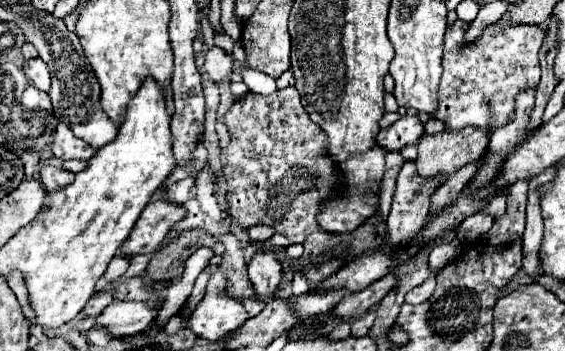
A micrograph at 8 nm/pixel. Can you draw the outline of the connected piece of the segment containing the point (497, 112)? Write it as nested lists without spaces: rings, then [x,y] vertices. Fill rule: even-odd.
[[[456,20],[446,28],[444,72],[434,118],[442,120],[450,130],[464,126],[478,126],[482,130],[496,128],[510,122],[514,94],[524,90],[524,86],[536,86],[540,82],[538,50],[546,32],[538,26],[508,26],[502,32],[496,32],[496,26],[488,26],[478,42],[464,46],[462,40],[468,26],[468,22]]]

